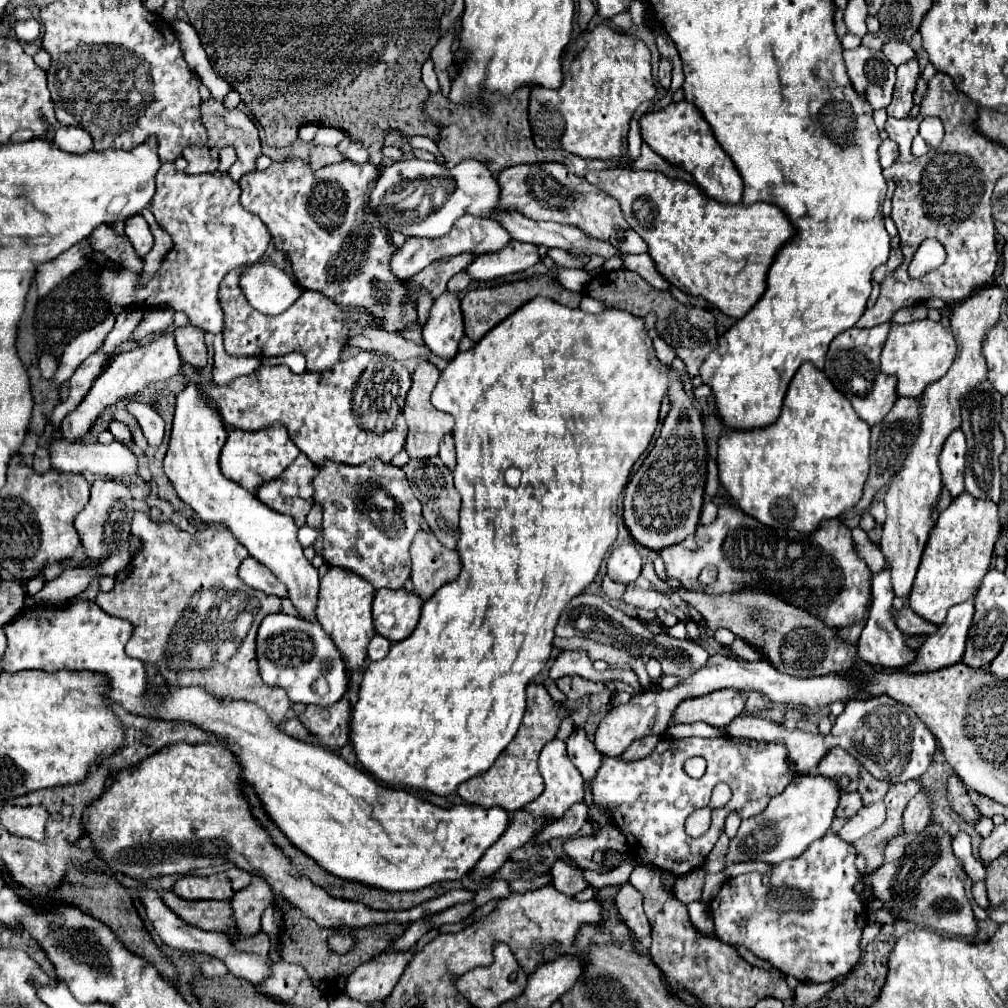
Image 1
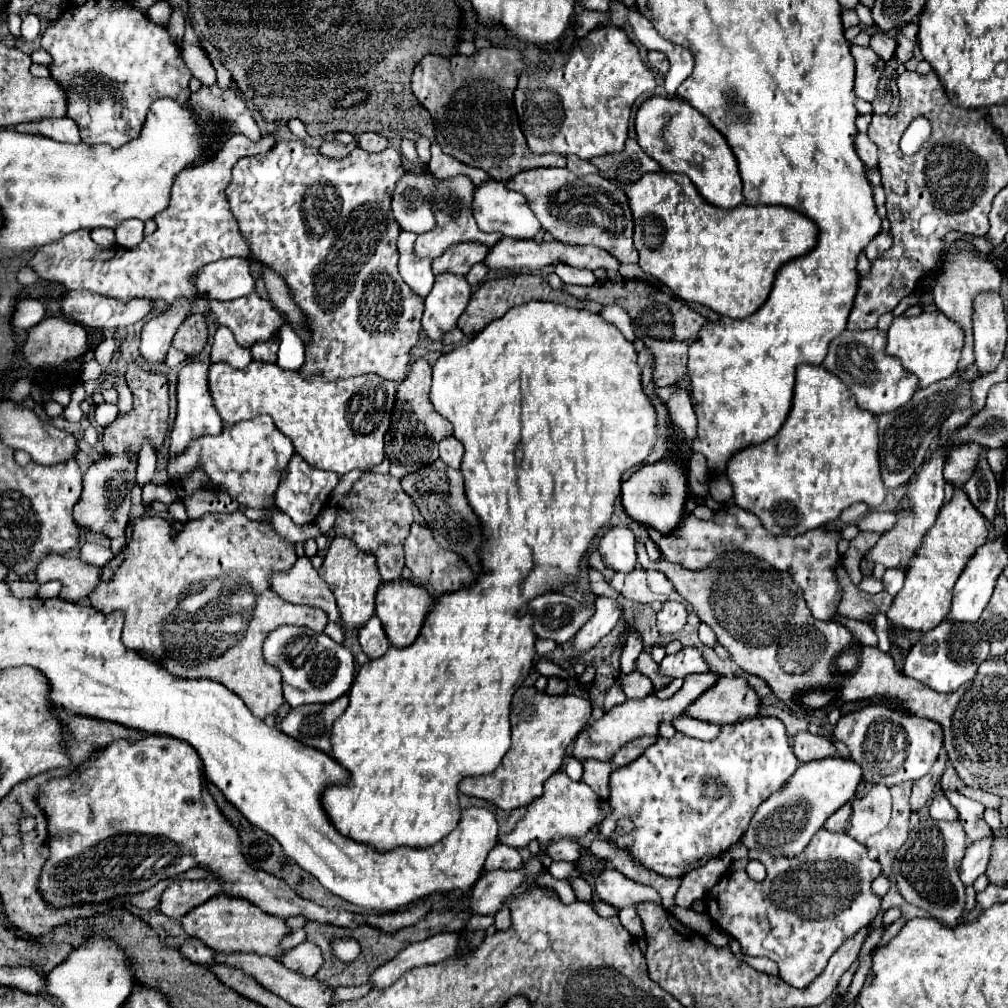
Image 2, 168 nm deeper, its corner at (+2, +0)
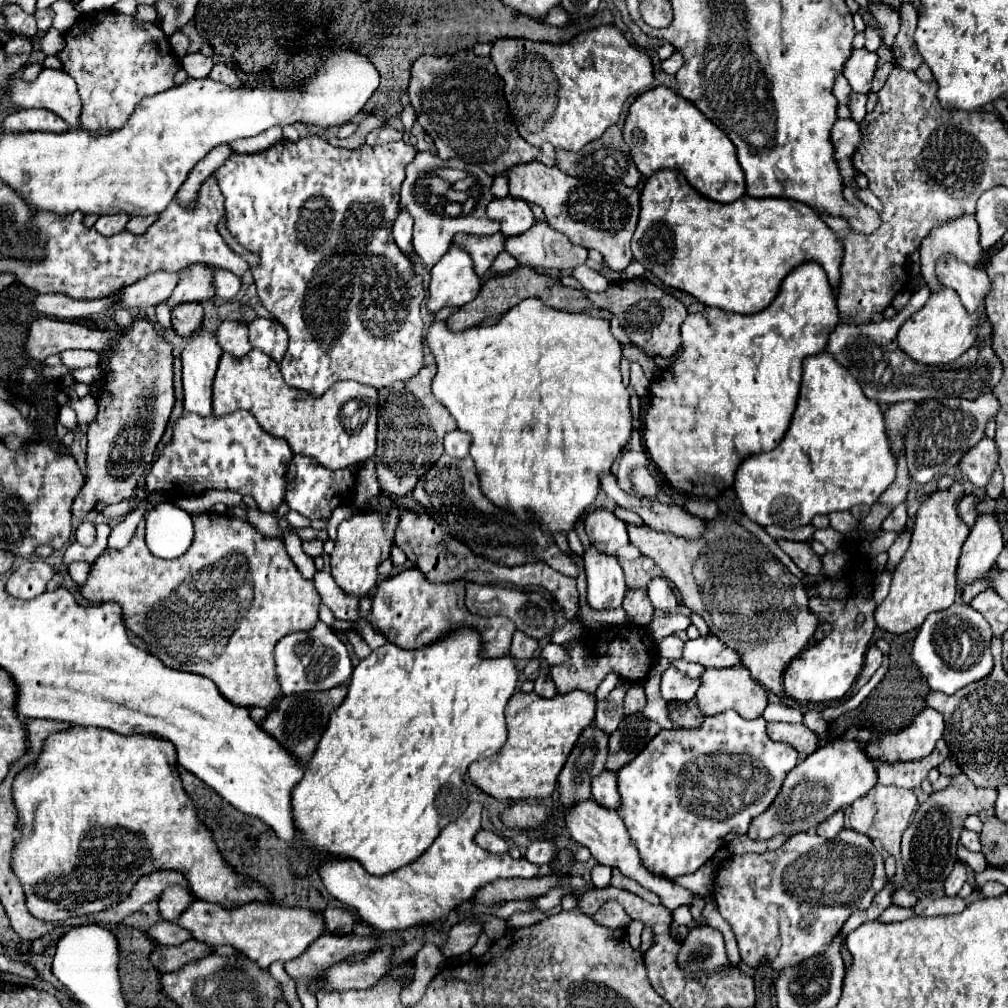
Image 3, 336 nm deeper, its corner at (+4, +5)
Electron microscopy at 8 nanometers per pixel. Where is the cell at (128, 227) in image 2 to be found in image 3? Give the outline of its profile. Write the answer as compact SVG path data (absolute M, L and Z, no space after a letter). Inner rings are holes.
M114 213L114 215L100 215L98 221L94 223L94 229L100 233L100 235L114 235L114 233L120 233L124 231L126 223L128 223L128 215L124 213Z

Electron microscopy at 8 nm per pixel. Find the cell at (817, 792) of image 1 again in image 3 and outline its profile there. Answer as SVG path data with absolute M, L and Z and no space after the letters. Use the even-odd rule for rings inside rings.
M832 739L818 747L816 753L808 755L806 761L798 763L792 773L788 773L780 795L768 809L754 819L748 837L750 839L770 839L774 835L794 835L800 831L814 831L818 823L834 815L838 809L850 807L856 799L864 797L876 785L876 769L864 747L854 739Z

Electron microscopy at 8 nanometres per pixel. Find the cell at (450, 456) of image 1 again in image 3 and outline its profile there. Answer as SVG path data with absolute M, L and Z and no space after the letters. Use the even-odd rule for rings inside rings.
M454 429L452 433L448 433L444 437L444 451L450 455L450 457L466 457L468 455L468 449L470 449L470 443L472 443L472 437L468 437L468 433L460 431L460 429Z

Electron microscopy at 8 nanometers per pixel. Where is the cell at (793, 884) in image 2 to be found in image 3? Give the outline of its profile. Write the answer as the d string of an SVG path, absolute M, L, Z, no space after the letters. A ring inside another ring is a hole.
M842 829L834 839L824 839L816 833L796 833L778 851L766 851L762 855L746 853L722 861L714 883L714 899L720 915L730 923L736 935L742 961L750 967L758 967L768 959L772 969L780 971L822 953L828 947L828 941L842 929L844 921L854 911L868 909L874 895L886 883L884 859L870 837L860 835L854 829Z

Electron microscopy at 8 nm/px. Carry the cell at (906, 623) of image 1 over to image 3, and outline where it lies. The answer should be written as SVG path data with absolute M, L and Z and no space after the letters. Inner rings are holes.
M776 539L778 547L808 575L820 573L820 557L810 549L810 543L794 543L786 539Z

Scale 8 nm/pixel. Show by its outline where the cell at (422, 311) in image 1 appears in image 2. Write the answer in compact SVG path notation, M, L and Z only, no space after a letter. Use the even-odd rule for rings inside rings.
M400 232L398 236L398 252L400 252L400 276L404 278L404 282L420 296L426 298L434 286L434 274L432 274L432 260L428 258L414 258L414 240L416 234L414 232Z

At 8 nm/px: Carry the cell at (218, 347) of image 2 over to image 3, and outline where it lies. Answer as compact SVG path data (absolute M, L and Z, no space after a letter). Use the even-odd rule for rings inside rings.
M222 321L222 325L216 331L216 337L222 349L236 357L242 357L250 351L248 325L242 321Z

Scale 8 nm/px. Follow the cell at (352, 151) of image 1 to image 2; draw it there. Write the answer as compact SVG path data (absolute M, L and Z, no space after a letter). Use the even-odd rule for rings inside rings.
M366 132L366 134L360 134L358 136L358 146L362 150L368 150L368 152L382 152L388 148L388 140L380 134L374 134L374 132Z

